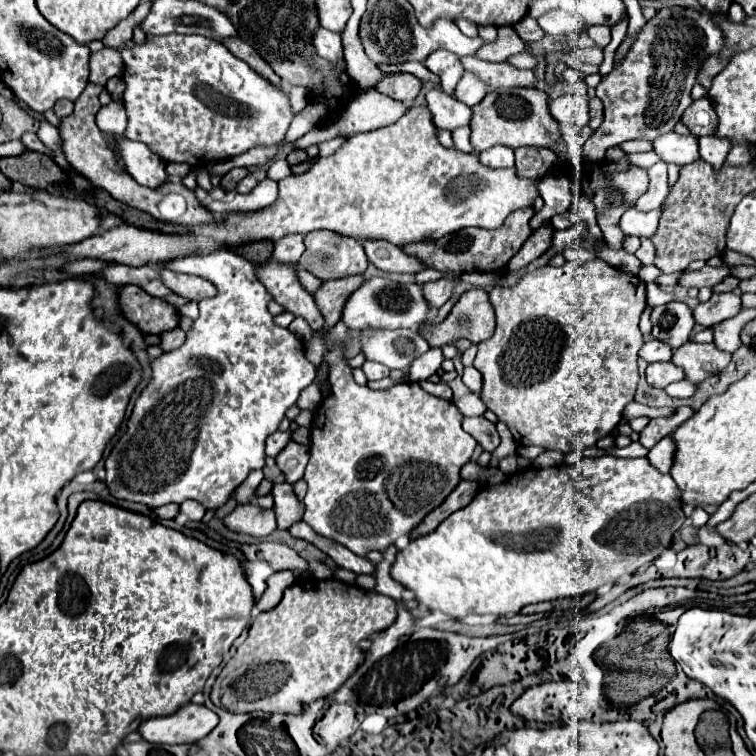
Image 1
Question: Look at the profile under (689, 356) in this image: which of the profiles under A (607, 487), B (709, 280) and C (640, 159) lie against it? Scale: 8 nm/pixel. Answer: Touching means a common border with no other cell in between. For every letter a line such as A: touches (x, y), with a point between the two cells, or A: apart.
A: apart
B: apart
C: apart

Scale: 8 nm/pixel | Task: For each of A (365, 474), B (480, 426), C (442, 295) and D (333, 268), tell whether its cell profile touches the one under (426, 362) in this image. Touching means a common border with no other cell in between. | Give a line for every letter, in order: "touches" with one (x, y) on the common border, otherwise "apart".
A: touches (412, 381)
B: apart
C: apart
D: apart

